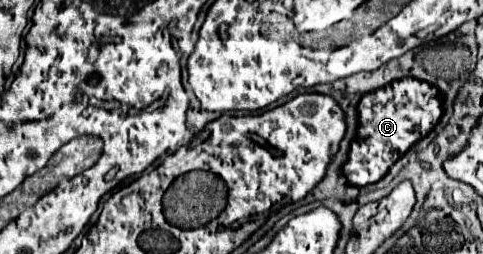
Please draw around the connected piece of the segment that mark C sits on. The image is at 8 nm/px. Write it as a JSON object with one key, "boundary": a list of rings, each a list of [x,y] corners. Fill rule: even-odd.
{"boundary":[[[400,79],[398,83],[390,83],[390,87],[382,87],[382,91],[366,95],[366,99],[358,103],[358,135],[352,141],[348,161],[342,167],[348,183],[356,187],[378,183],[414,143],[424,139],[440,123],[444,113],[442,103],[438,87],[418,79]]]}

